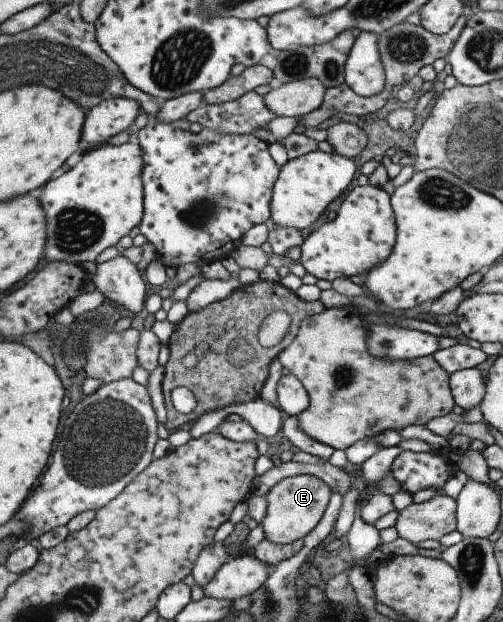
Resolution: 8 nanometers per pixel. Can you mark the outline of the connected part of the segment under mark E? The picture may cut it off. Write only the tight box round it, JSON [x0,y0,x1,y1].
[259,474,330,546]

